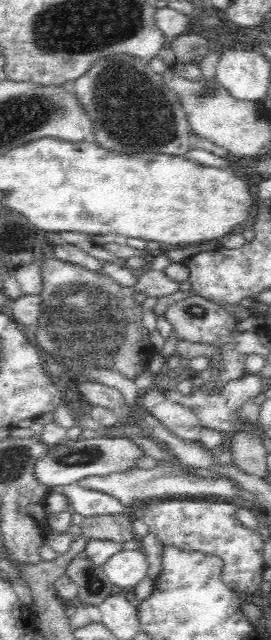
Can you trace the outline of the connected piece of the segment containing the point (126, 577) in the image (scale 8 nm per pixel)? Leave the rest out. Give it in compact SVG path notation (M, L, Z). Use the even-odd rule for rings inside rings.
M122 548L109 556L100 567L113 585L116 584L127 591L145 577L147 558L139 548L135 550Z

